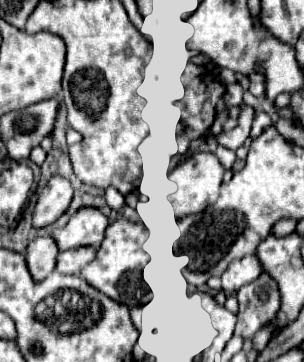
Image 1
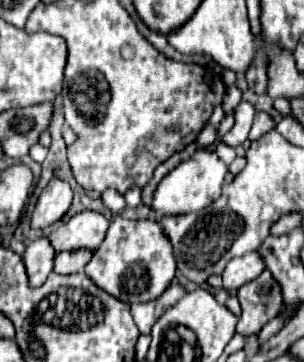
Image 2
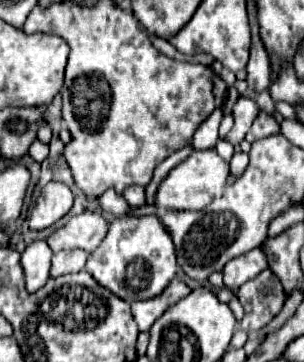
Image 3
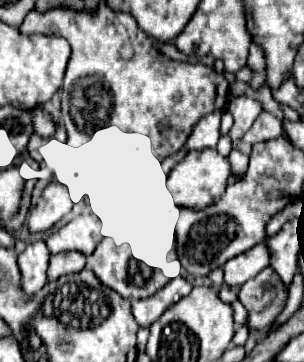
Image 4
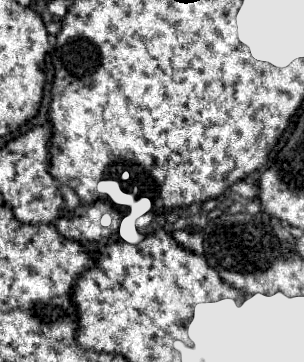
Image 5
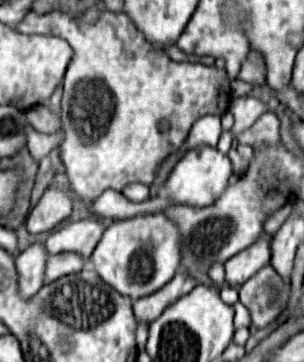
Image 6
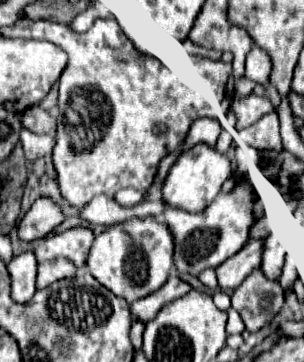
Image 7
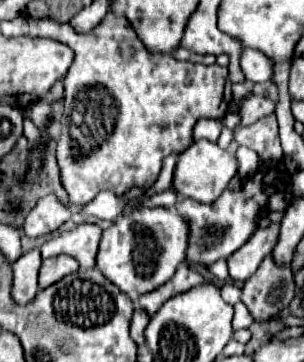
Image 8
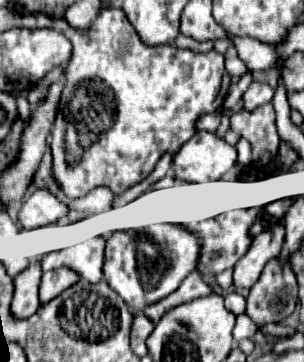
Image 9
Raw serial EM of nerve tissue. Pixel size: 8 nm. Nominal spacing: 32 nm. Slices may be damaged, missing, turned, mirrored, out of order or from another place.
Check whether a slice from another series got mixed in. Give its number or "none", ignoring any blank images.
5

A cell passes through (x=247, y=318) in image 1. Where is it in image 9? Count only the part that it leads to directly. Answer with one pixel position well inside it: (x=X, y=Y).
(x=273, y=297)

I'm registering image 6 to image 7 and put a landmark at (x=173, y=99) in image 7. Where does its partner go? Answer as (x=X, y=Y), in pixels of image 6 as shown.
(x=178, y=95)

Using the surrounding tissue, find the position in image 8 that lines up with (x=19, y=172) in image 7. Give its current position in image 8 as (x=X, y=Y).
(x=25, y=167)

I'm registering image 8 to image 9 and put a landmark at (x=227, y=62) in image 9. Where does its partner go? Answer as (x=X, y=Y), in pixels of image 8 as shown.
(x=230, y=73)

